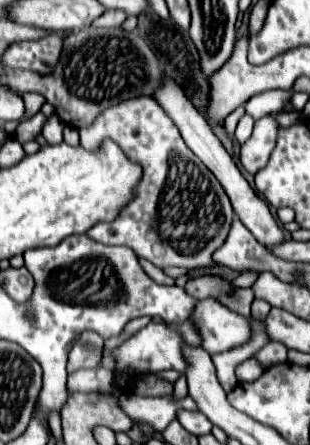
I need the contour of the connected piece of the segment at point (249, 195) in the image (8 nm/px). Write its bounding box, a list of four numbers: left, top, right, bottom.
[157,80,285,246]

